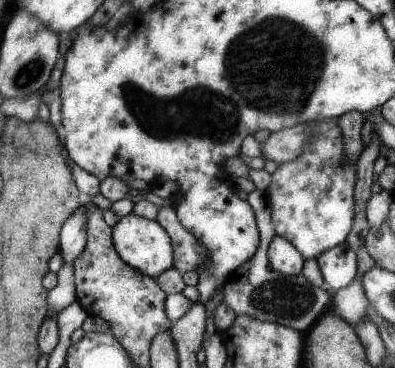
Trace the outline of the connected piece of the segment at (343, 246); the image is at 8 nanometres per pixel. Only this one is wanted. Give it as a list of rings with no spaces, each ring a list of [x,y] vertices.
[[[345,241],[323,251],[316,258],[316,262],[324,281],[324,287],[335,291],[347,286],[359,273],[356,251]]]

